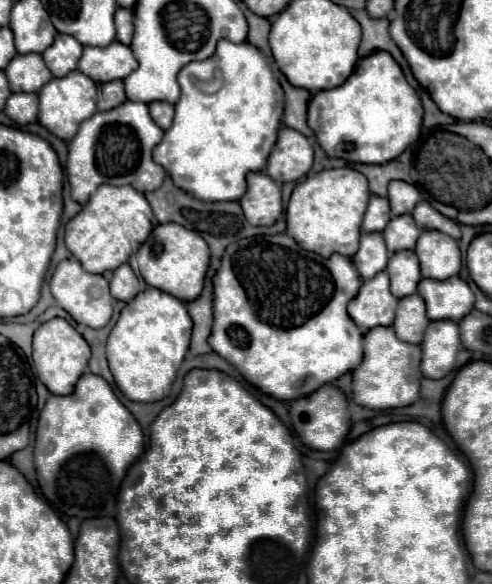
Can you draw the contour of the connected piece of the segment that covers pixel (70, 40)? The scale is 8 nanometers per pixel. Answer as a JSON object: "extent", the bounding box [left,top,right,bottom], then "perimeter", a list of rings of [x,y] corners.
{"extent":[43,34,83,76],"perimeter":[[[57,34],[55,42],[43,52],[43,60],[53,76],[65,76],[77,68],[83,46],[69,34]]]}

